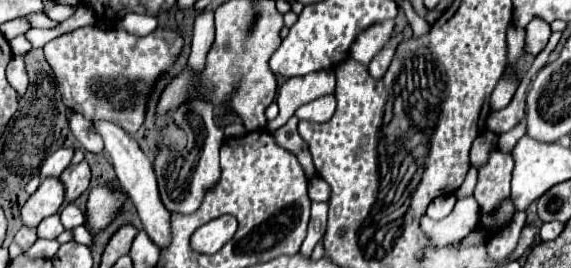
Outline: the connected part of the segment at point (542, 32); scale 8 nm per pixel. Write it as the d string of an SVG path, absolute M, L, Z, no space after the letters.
M533 20L525 30L527 30L525 52L529 58L535 58L547 46L547 40L551 36L551 28L547 24L543 24L543 20Z

